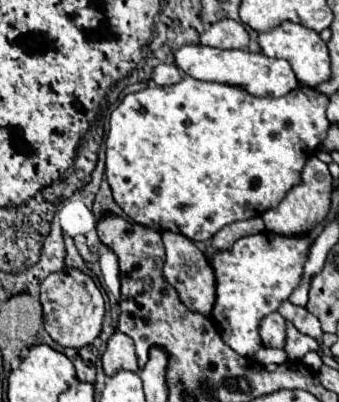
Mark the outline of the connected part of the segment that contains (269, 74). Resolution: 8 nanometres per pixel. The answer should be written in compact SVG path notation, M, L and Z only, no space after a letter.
M183 45L175 51L175 65L199 81L217 81L217 83L229 83L239 85L251 95L269 95L269 97L283 97L299 87L299 81L295 77L295 71L285 59L271 59L263 53L249 53L239 49L215 49L215 47L203 47L203 45Z

